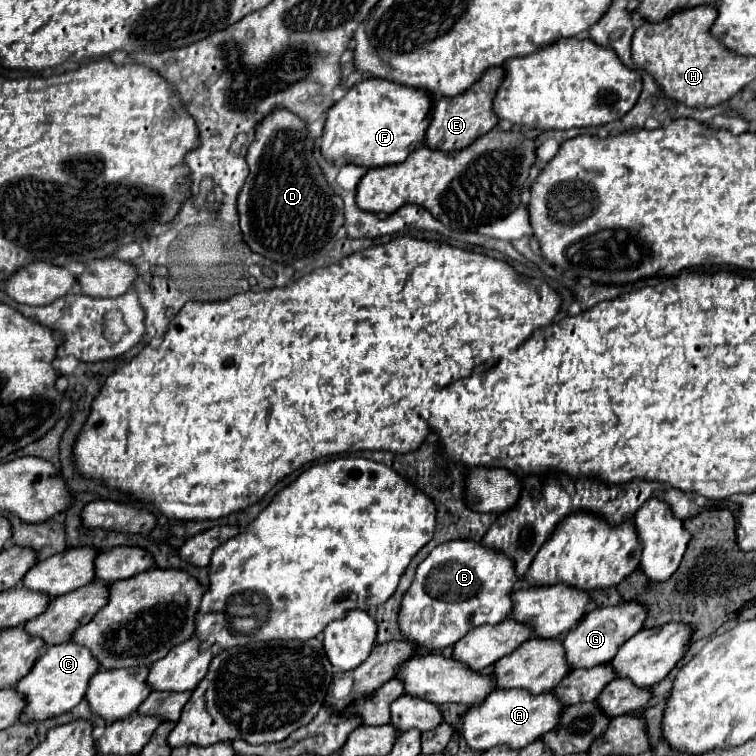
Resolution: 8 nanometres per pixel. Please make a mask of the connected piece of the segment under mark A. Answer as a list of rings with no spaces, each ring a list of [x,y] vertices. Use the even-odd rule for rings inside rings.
[[[522,688],[514,690],[494,690],[484,704],[472,706],[464,714],[462,734],[472,750],[490,750],[500,744],[508,744],[510,748],[524,748],[530,742],[536,742],[546,732],[556,728],[560,716],[564,712],[564,702],[554,692],[532,694]]]

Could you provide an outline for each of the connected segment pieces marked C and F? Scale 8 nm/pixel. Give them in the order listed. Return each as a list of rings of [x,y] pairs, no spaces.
[[[64,642],[64,644],[48,646],[46,652],[32,666],[32,672],[16,684],[16,690],[22,692],[28,700],[26,710],[22,714],[22,722],[46,720],[50,716],[60,716],[72,710],[84,698],[88,690],[88,682],[98,672],[98,668],[100,668],[100,662],[82,644]]]
[[[368,78],[350,88],[350,92],[328,110],[326,128],[320,138],[322,156],[332,162],[344,158],[346,162],[362,164],[366,168],[404,162],[412,150],[424,144],[424,132],[432,120],[430,112],[430,92],[384,78]]]

